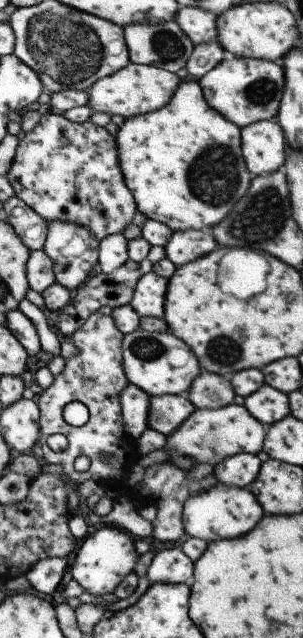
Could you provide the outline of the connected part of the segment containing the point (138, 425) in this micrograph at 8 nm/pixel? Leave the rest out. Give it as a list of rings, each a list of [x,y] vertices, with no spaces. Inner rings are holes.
[[[127,384],[120,391],[119,401],[122,413],[124,433],[137,440],[139,435],[145,431],[147,425],[147,414],[149,407],[149,396],[136,385]]]

